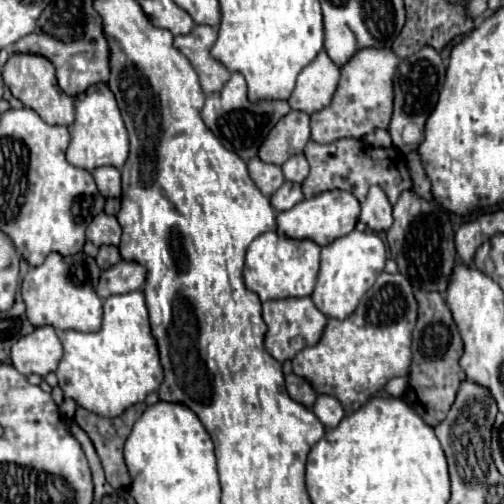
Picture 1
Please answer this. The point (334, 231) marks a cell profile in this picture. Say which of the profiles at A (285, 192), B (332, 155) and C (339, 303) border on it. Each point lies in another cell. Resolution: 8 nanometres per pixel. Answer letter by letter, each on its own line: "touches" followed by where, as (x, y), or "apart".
A: touches (291, 207)
B: touches (335, 189)
C: touches (337, 237)

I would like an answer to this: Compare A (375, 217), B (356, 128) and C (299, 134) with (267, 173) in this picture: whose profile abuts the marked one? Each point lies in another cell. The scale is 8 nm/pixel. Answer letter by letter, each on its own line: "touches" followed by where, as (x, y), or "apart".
A: apart
B: apart
C: touches (268, 162)

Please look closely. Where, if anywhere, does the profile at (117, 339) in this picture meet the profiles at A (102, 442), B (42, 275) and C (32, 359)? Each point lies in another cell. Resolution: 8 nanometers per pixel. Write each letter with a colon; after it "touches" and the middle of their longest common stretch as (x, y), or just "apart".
A: touches (108, 416)
B: touches (89, 331)
C: touches (62, 350)

